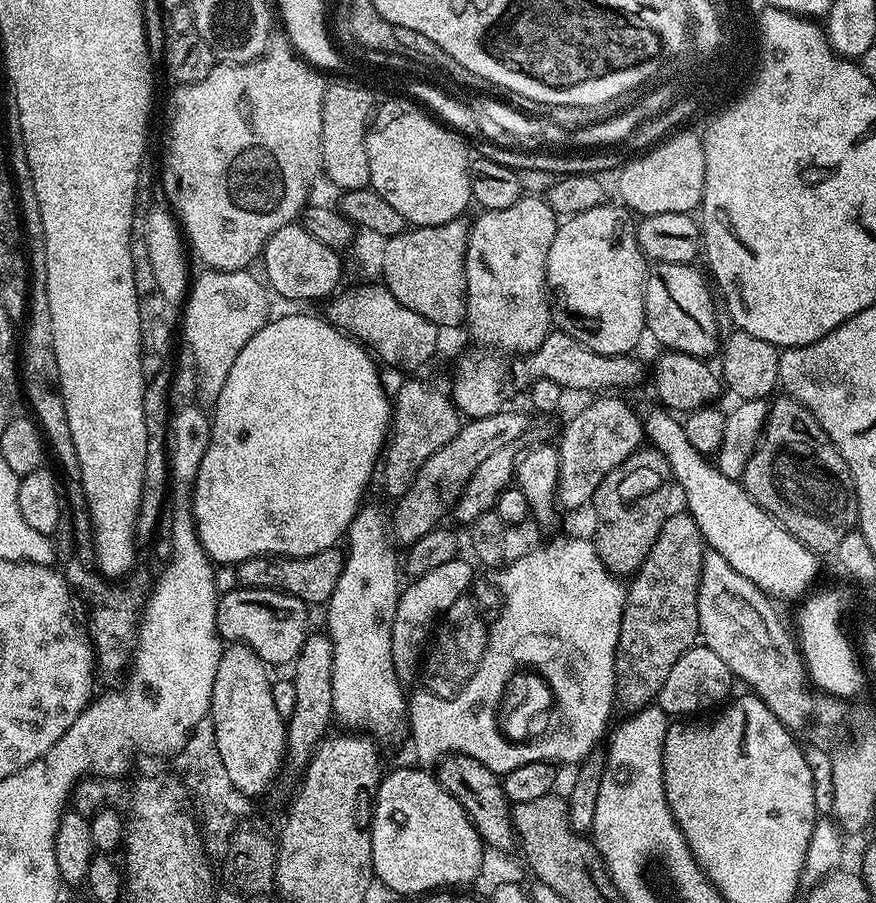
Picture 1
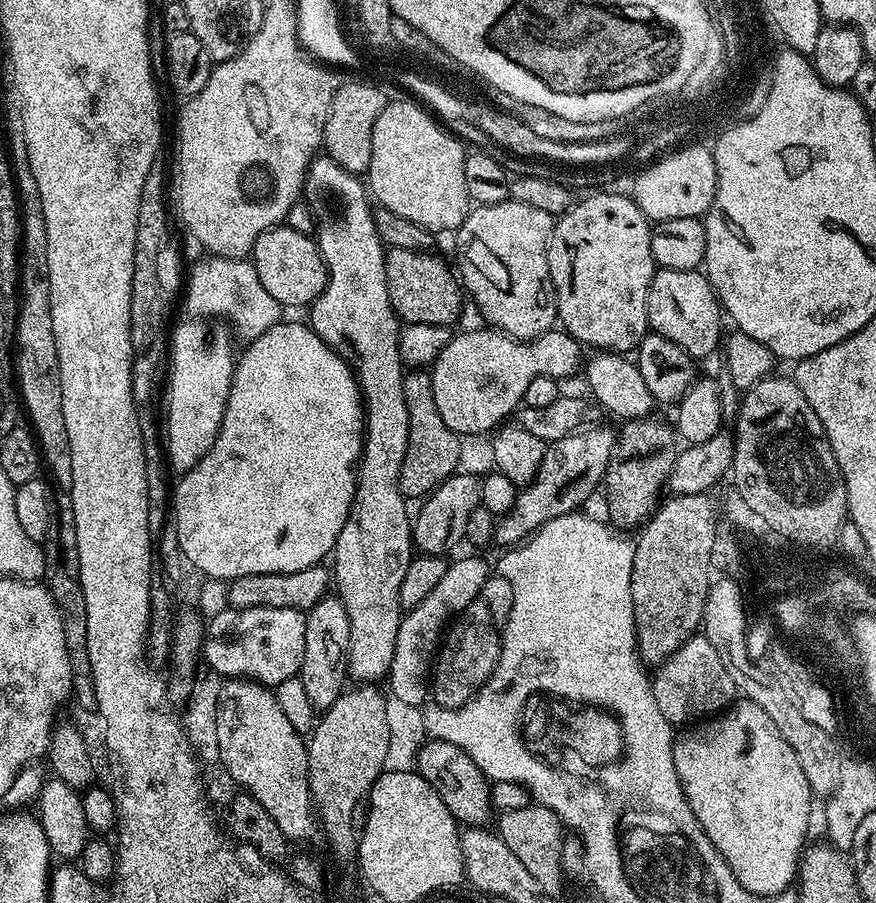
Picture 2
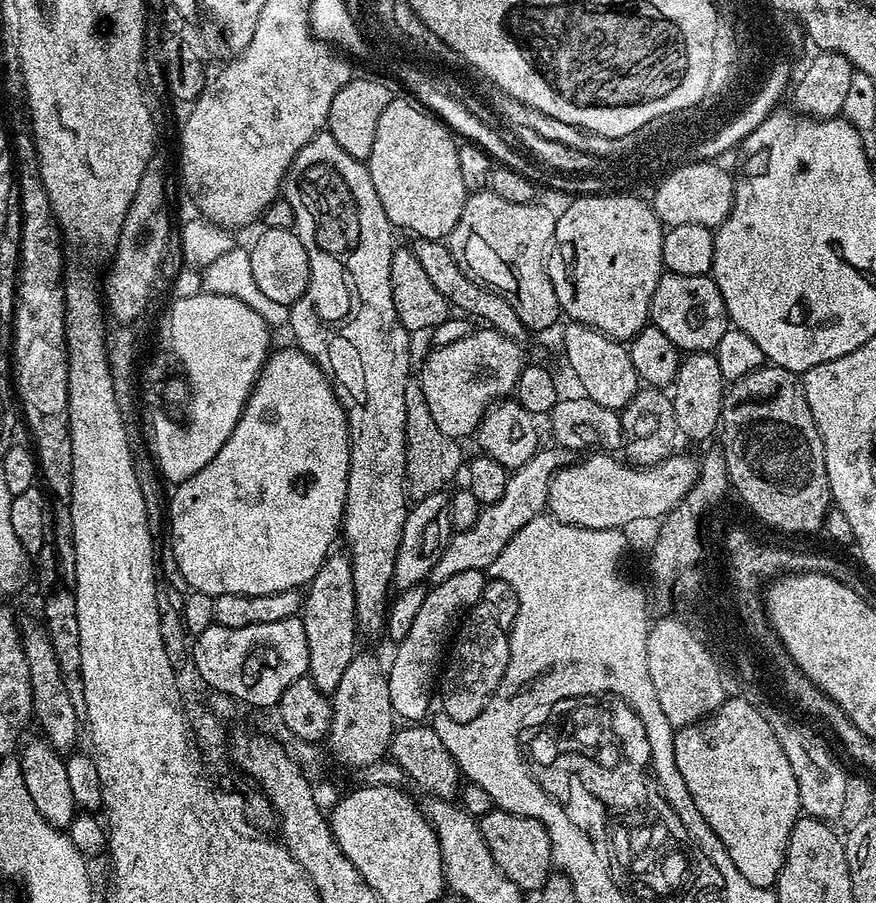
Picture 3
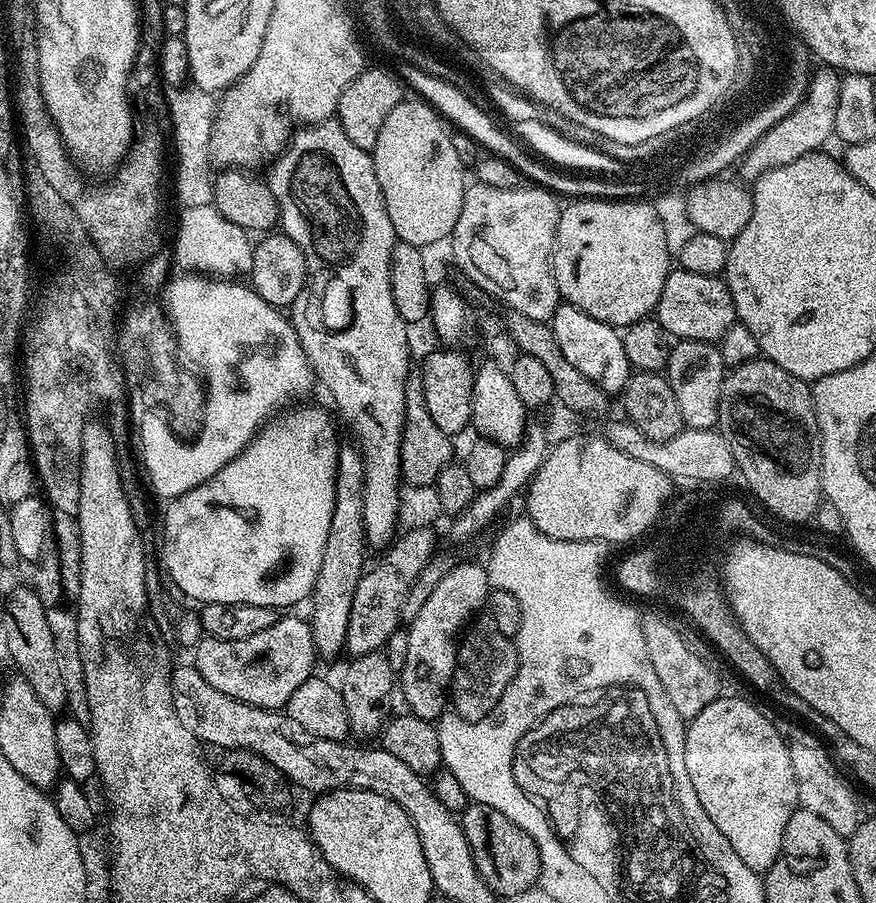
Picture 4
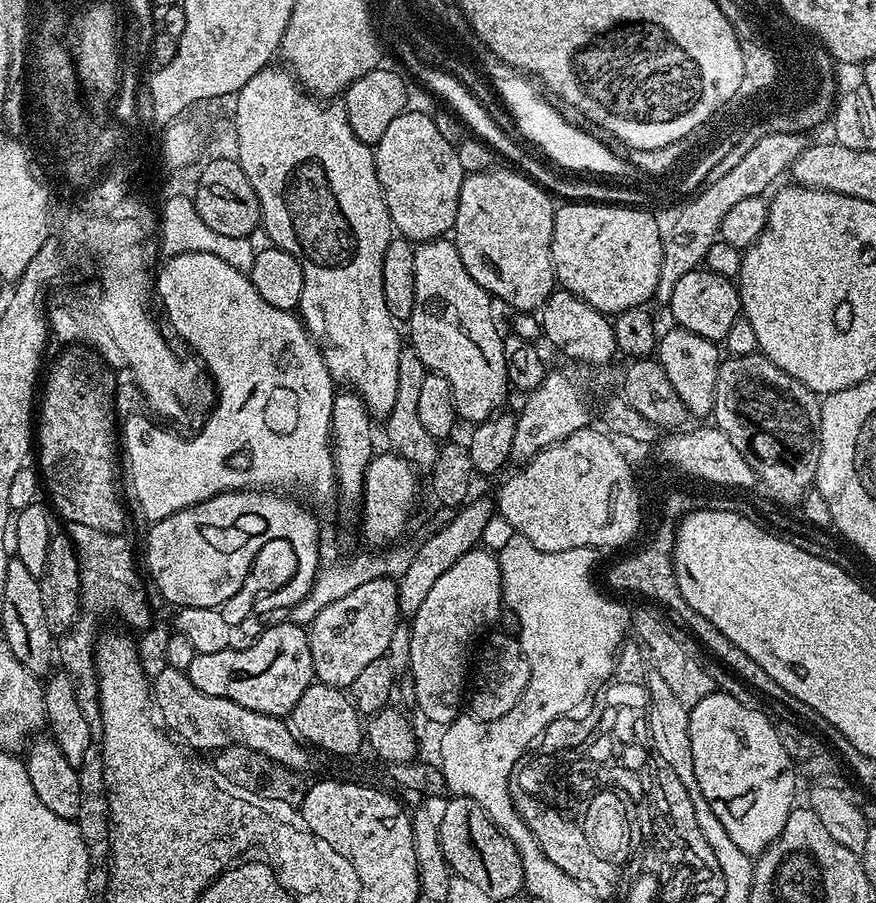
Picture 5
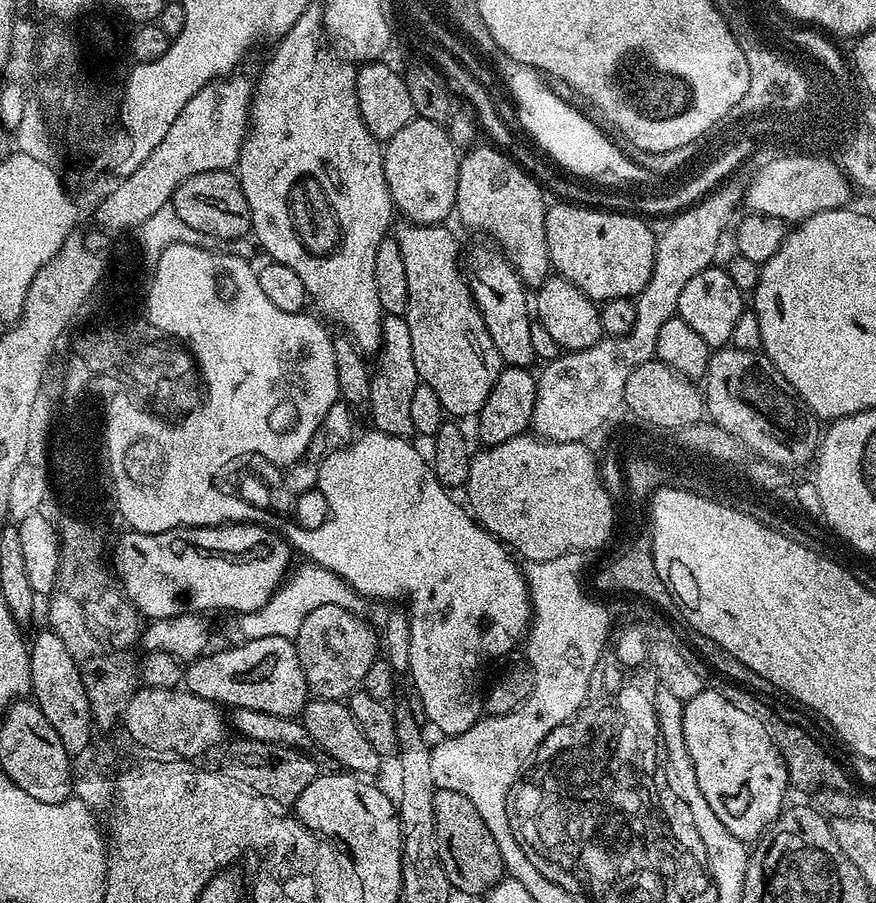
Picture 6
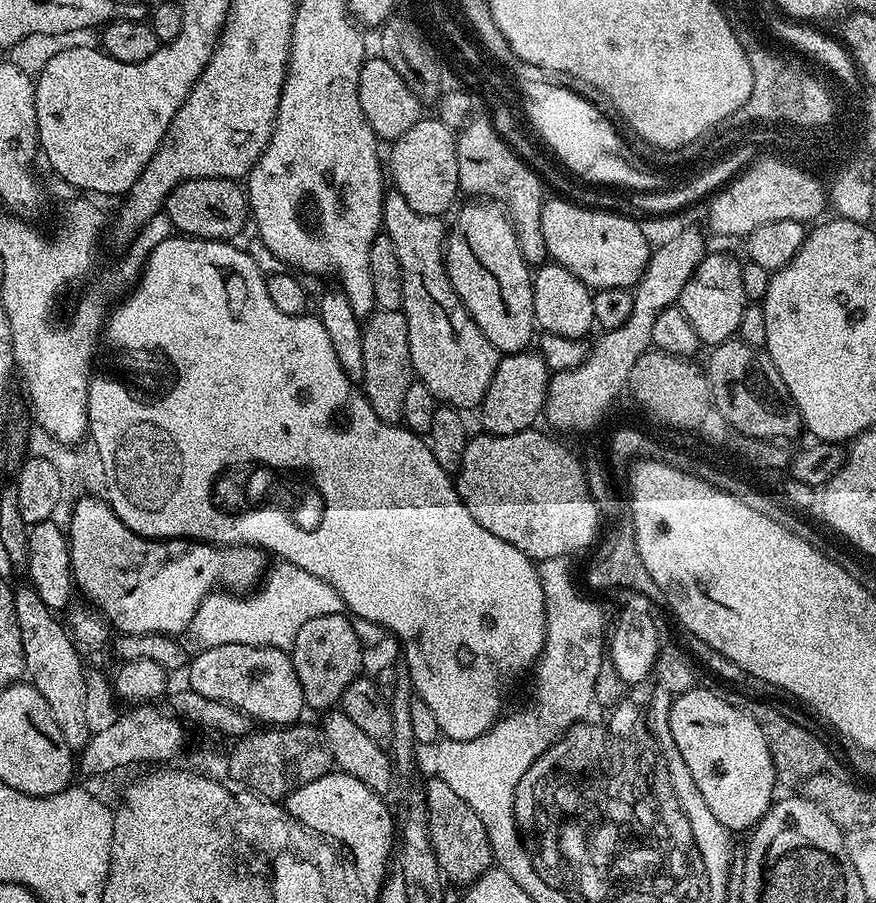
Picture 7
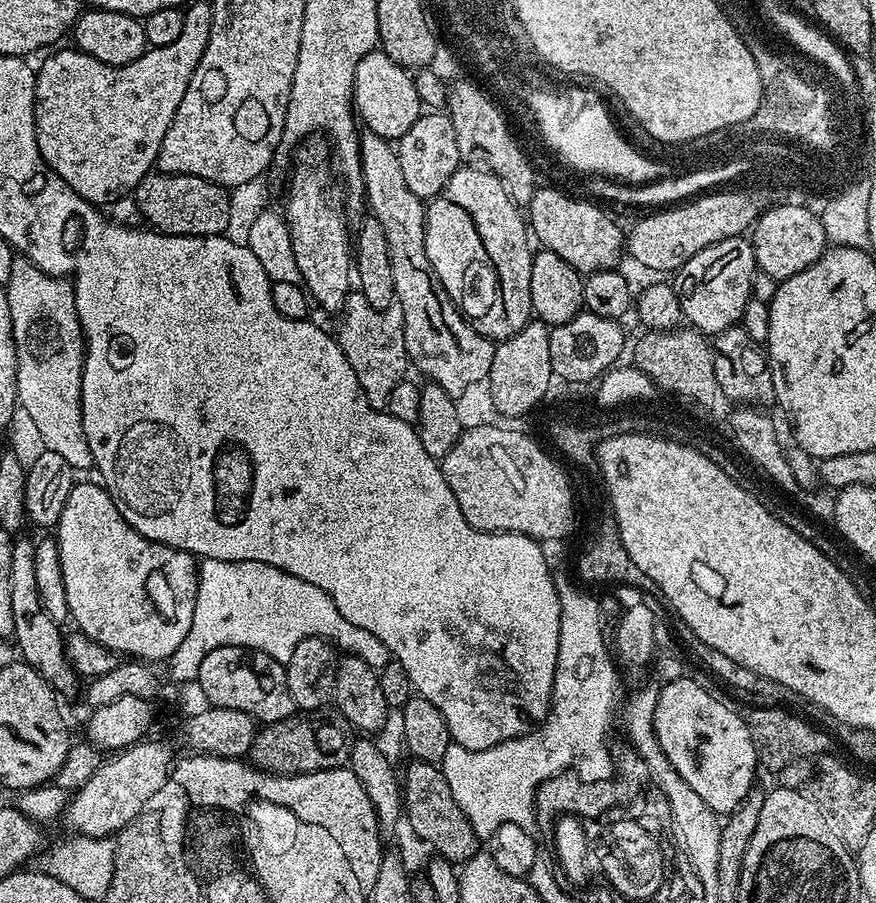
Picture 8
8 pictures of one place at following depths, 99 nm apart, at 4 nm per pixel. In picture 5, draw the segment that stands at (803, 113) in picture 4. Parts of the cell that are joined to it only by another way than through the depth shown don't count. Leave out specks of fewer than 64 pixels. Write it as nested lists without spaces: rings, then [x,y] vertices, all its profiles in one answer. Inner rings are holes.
[[[799,132],[766,134],[761,140],[754,141],[743,149],[744,157],[733,168],[725,167],[711,183],[701,187],[687,201],[689,204],[677,214],[672,229],[669,232],[667,229],[664,236],[662,274],[658,276],[655,295],[657,301],[668,301],[674,294],[674,286],[678,282],[678,278],[682,278],[682,274],[697,271],[704,264],[710,246],[716,243],[720,236],[720,223],[722,218],[726,218],[726,210],[730,210],[730,206],[742,202],[742,198],[747,196],[764,196],[767,193],[767,188],[783,172],[785,175],[791,169],[792,163],[804,153],[806,141],[803,138],[805,137]]]

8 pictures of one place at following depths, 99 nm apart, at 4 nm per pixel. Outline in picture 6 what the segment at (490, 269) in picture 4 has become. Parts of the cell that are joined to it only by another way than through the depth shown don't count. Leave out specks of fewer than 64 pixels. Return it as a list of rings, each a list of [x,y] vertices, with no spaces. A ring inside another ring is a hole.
[[[473,146],[460,156],[455,211],[458,216],[460,212],[460,220],[466,227],[481,228],[482,231],[489,232],[497,240],[495,243],[498,245],[499,251],[503,252],[504,257],[515,268],[525,285],[539,286],[550,275],[550,261],[546,246],[546,214],[549,205],[544,204],[545,189],[511,155],[505,154],[496,146],[480,147]]]

